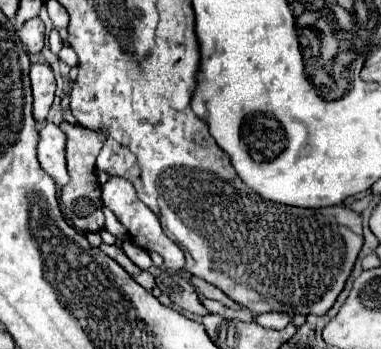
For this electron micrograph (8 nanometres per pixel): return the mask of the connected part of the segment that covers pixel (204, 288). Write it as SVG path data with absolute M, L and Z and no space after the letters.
M193 276L191 282L193 282L193 286L195 286L195 288L205 296L205 298L213 298L213 300L217 300L217 302L229 306L231 310L241 310L241 306L239 306L237 302L233 302L229 296L225 296L217 286L213 286L213 284L209 284L209 282L197 278L197 276Z

